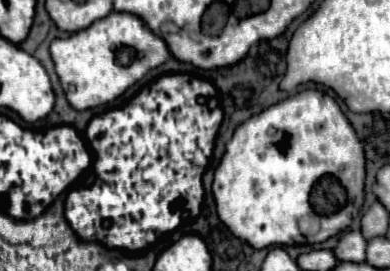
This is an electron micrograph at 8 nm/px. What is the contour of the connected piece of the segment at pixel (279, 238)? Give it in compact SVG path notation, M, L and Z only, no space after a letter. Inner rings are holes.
M299 93L279 101L239 125L215 169L213 197L219 219L229 231L255 249L271 245L315 245L345 231L363 203L365 153L351 123L333 97Z

